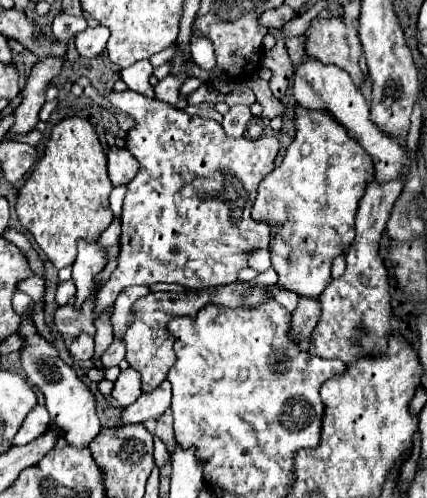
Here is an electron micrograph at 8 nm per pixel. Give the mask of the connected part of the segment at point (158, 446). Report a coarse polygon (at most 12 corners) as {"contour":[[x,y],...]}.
{"contour":[[155,438],[155,464],[159,470],[169,464],[169,450]]}

